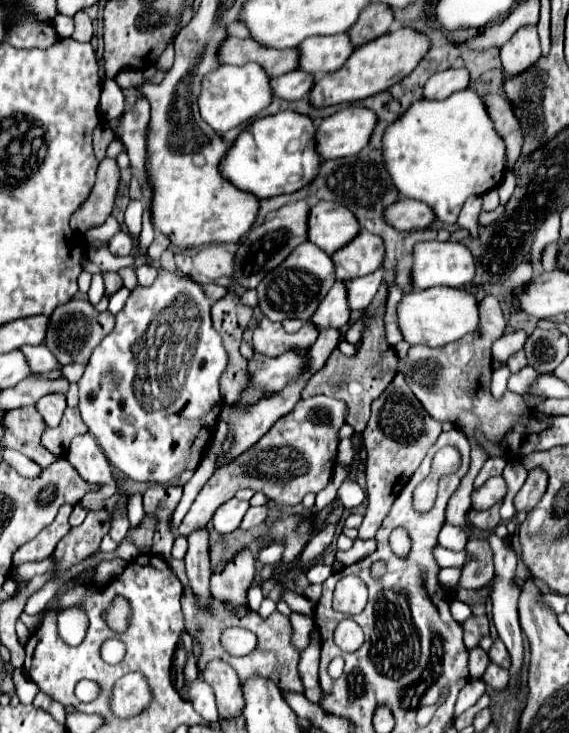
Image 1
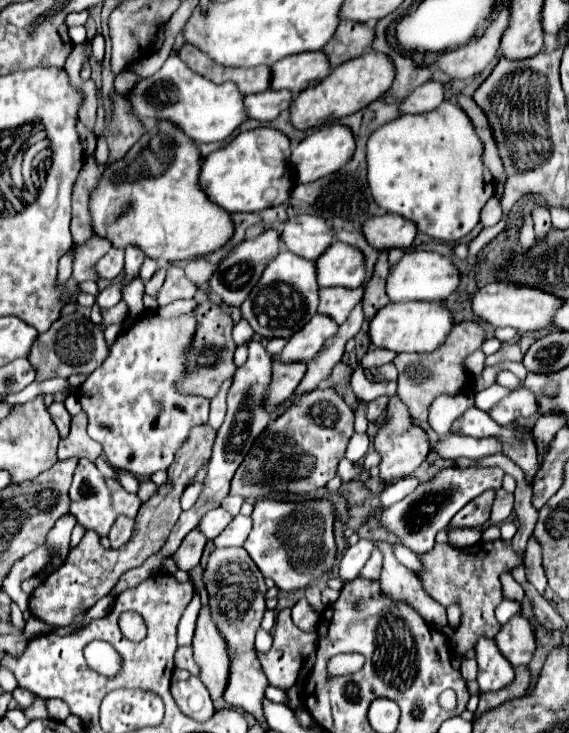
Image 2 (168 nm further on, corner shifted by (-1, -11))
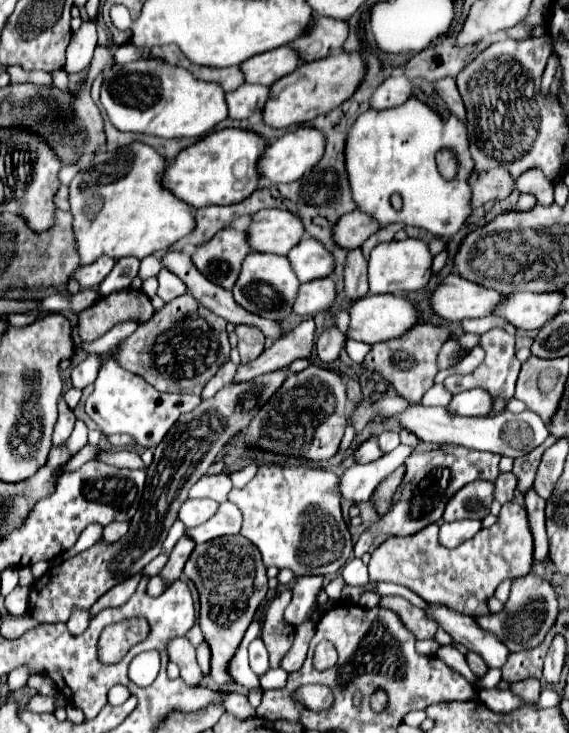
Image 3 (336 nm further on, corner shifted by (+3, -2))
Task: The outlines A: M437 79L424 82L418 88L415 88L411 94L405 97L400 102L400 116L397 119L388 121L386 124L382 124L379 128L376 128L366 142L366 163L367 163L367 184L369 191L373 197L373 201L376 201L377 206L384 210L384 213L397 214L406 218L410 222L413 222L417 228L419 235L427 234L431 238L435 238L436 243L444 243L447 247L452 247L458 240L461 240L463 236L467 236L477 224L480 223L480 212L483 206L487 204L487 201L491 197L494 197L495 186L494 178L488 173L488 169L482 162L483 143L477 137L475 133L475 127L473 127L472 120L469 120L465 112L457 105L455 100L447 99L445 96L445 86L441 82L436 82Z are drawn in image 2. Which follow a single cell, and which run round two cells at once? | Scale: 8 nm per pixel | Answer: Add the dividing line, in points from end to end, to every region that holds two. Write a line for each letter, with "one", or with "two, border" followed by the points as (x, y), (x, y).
A: two, border (447, 99), (434, 108), (421, 113), (403, 112), (400, 114)

